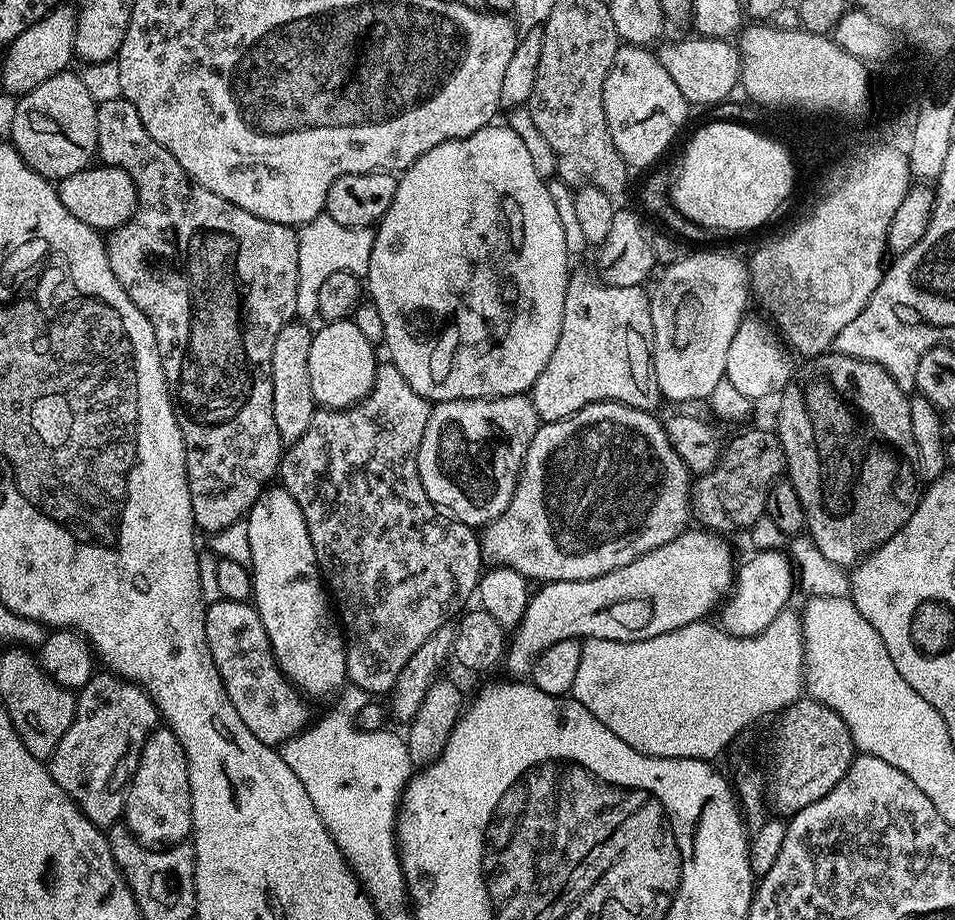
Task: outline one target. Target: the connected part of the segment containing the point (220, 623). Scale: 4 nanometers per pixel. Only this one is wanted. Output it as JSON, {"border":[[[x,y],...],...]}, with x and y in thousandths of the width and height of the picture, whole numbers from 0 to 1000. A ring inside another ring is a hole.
{"border":[[[226,650],[223,657],[217,658],[214,689],[224,724],[235,739],[237,754],[266,802],[293,811],[319,790],[315,758],[289,725],[274,672],[263,655]]]}

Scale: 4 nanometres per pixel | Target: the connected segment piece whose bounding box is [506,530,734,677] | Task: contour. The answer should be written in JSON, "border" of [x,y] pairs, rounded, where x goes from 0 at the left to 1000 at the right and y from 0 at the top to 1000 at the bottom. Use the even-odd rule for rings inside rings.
{"border":[[[717,576],[710,585],[672,602],[664,611],[642,622],[617,630],[575,630],[553,649],[553,658],[543,678],[530,700],[530,723],[540,735],[552,736],[557,729],[557,718],[566,713],[580,698],[590,696],[675,696],[691,688],[710,684],[738,673],[746,660],[759,651],[769,634],[766,604],[754,591],[755,584],[745,576],[725,578]]]}

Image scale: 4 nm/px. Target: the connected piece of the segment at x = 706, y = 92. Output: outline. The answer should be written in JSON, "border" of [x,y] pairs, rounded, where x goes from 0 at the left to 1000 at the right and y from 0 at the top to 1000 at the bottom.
{"border":[[[730,38],[728,42],[712,43],[709,48],[696,47],[689,60],[693,72],[697,72],[697,80],[706,85],[706,93],[714,98],[714,107],[718,107],[721,114],[750,113],[760,108],[770,96],[772,99],[775,91],[775,54],[762,41]]]}

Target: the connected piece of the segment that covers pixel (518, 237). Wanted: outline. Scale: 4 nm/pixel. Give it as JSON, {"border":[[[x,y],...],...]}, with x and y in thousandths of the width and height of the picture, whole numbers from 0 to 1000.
{"border":[[[516,133],[488,150],[463,154],[463,159],[442,167],[442,172],[423,184],[416,195],[413,220],[408,220],[408,228],[404,228],[392,251],[394,258],[392,272],[387,276],[383,317],[387,328],[396,333],[396,341],[400,341],[401,377],[406,378],[405,390],[419,403],[421,411],[425,411],[427,418],[453,440],[472,435],[505,435],[556,427],[563,407],[568,407],[572,393],[576,393],[576,385],[580,385],[580,376],[584,376],[584,363],[588,363],[588,337],[597,299],[597,275],[593,267],[593,254],[588,254],[584,228],[580,225],[579,205],[570,201],[561,184],[561,174],[549,158],[548,150],[538,140],[527,139],[523,133]]]}

